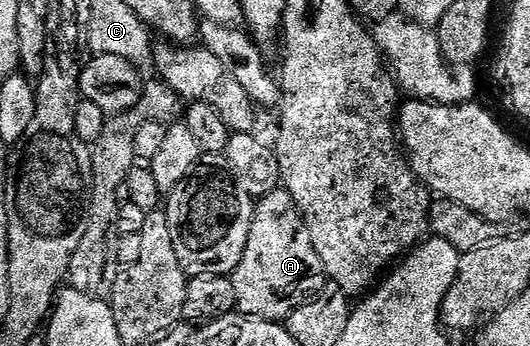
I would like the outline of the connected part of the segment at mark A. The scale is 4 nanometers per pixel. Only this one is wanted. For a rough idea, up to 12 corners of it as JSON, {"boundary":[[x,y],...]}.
{"boundary":[[256,199],[236,313],[284,323],[327,275],[295,200]]}

